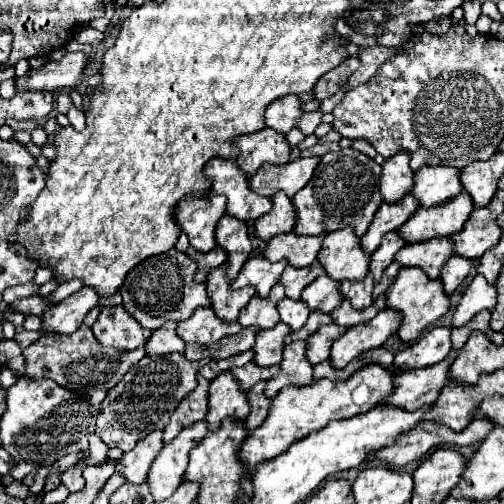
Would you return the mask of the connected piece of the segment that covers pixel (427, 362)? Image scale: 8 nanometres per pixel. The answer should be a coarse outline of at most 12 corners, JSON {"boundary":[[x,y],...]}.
{"boundary":[[432,327],[396,353],[398,371],[430,367],[452,351],[450,329]]}

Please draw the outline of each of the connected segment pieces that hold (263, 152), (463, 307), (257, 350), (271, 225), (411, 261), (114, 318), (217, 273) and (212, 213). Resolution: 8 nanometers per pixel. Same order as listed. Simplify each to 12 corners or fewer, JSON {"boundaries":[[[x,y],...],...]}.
{"boundaries":[[[268,127],[240,135],[236,163],[252,177],[264,163],[286,163],[284,135]],[[476,275],[454,311],[452,327],[496,305],[496,287]],[[278,323],[258,331],[252,361],[262,367],[282,361],[290,329]],[[284,193],[272,197],[272,209],[254,221],[254,233],[270,241],[290,233],[296,211]],[[452,239],[404,245],[394,255],[402,267],[420,267],[430,279],[452,255]],[[122,305],[102,307],[92,333],[104,347],[132,351],[152,331]],[[220,265],[208,273],[206,293],[216,317],[238,319],[252,287],[232,291]],[[186,197],[172,209],[196,251],[216,247],[224,197]]]}

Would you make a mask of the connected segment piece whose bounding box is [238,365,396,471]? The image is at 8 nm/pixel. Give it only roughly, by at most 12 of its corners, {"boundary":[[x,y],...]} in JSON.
{"boundary":[[366,365],[346,381],[280,389],[240,445],[244,469],[370,411],[394,375]]}

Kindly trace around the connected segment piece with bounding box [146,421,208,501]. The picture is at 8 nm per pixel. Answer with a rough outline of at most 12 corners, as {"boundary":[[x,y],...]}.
{"boundary":[[198,421],[182,429],[150,465],[154,501],[178,489],[188,453],[208,433]]}

